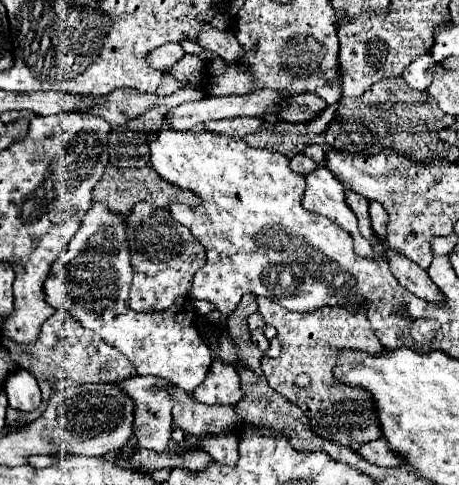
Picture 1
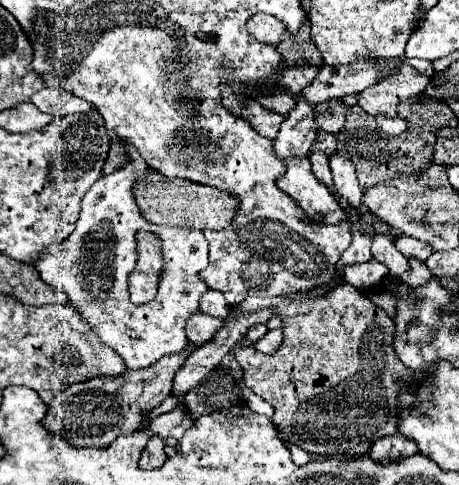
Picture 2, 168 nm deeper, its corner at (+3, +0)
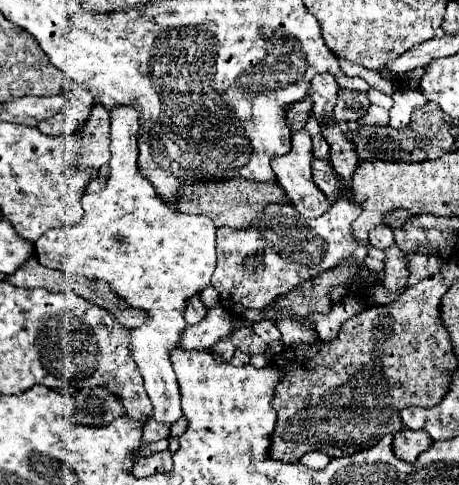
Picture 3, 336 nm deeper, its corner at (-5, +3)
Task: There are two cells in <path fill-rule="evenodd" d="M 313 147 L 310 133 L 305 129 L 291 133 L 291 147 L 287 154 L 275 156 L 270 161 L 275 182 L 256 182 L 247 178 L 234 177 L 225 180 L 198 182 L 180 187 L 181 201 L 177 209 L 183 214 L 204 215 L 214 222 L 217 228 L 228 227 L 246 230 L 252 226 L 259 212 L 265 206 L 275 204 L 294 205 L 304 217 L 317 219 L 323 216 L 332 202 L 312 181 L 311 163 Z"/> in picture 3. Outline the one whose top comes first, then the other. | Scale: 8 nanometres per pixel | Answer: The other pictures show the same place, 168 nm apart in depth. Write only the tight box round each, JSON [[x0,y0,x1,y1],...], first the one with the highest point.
[[270,129,332,219],[177,177,292,230]]

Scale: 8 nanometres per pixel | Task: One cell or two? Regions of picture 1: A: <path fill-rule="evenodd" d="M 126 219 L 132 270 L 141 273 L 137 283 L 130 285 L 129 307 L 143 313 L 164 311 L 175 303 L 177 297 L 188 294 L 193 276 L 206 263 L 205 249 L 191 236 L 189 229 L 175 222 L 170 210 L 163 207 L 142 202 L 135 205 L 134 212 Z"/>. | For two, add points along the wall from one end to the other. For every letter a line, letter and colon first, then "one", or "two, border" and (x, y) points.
A: one

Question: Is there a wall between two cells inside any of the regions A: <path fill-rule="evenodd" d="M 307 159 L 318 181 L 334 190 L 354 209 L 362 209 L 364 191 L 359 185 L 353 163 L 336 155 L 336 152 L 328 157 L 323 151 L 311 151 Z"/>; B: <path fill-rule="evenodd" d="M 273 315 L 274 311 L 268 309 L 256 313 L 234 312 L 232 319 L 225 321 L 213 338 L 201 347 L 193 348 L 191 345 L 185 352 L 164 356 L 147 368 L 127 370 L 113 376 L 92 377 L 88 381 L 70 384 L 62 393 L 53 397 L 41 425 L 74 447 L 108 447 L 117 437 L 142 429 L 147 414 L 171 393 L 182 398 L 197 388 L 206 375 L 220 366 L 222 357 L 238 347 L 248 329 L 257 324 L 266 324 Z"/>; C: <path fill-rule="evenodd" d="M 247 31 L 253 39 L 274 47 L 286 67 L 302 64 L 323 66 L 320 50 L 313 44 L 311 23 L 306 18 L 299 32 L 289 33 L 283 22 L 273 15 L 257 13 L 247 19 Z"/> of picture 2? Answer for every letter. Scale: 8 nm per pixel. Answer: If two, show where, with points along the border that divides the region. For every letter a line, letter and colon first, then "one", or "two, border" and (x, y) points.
A: two, border (329, 157), (328, 164), (334, 189)
B: two, border (193, 348), (176, 369), (172, 377), (171, 392)
C: one

